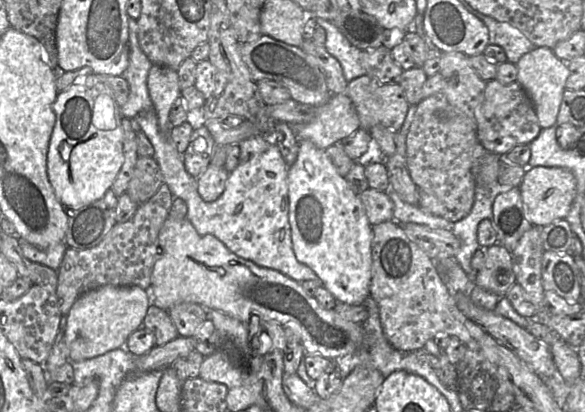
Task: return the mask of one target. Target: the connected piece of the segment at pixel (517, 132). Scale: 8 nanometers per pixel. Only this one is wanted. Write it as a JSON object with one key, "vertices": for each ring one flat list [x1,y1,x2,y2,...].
{"vertices":[[496,79,486,82,484,101,477,108,476,124,481,145,498,156,505,156,518,145,529,145,542,130,534,104,523,87,517,81,503,85]]}

